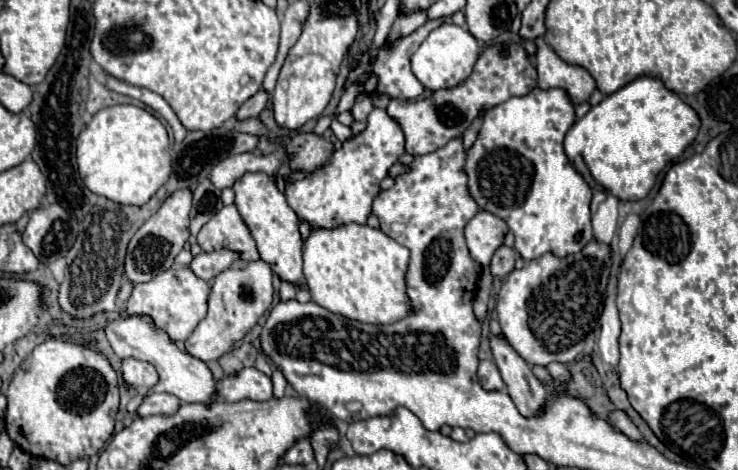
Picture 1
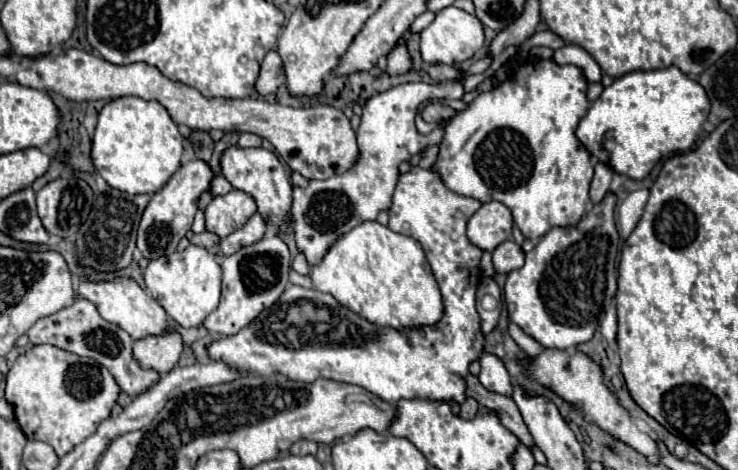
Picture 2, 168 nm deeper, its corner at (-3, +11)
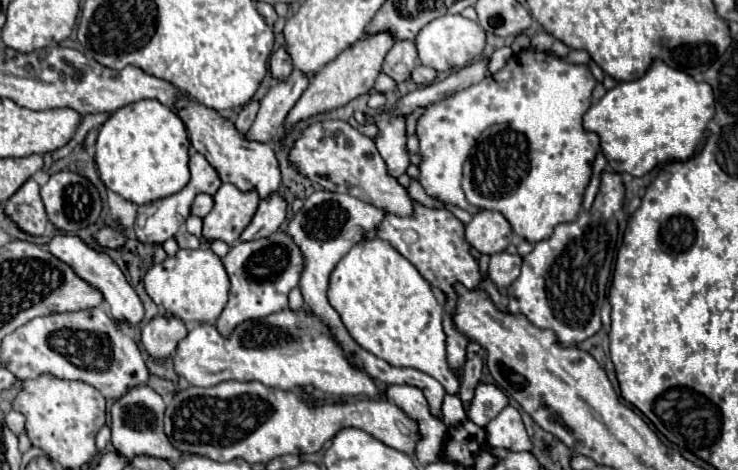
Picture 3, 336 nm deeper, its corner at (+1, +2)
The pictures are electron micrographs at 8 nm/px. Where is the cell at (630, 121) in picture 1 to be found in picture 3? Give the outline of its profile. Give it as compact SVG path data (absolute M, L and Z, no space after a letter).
M655 61L641 79L619 83L613 89L609 89L601 101L593 103L583 117L583 129L587 133L599 135L601 151L613 173L629 173L633 177L643 177L659 163L689 159L695 153L699 141L703 139L705 127L711 121L713 113L715 99L707 83L697 83L687 73L671 69L663 61Z

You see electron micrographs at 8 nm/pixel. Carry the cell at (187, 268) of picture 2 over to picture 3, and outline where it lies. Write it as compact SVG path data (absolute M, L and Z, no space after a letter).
M179 249L177 255L167 257L163 263L153 265L145 275L145 291L153 303L165 309L169 315L179 317L185 323L211 321L215 323L227 303L229 277L221 259L211 249Z

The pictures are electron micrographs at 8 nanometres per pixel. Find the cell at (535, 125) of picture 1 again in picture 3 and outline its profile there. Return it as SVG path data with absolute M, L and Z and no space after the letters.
M533 49L521 51L505 69L427 107L417 121L419 153L423 157L419 183L427 195L457 205L471 215L483 209L503 213L513 233L529 243L551 237L555 225L577 219L585 187L591 179L599 137L585 133L583 115L591 105L595 83L595 77L585 65L569 65L551 53L537 53Z

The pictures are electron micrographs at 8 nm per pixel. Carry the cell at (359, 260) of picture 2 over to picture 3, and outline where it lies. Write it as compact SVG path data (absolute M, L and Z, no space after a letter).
M379 237L363 239L351 247L351 251L337 263L337 267L331 273L327 299L331 307L339 313L343 325L351 333L351 337L369 353L377 355L379 359L385 359L387 363L395 367L413 367L419 371L425 371L427 375L435 377L447 393L457 395L459 393L459 379L449 371L447 357L445 357L445 333L441 327L443 307L435 299L435 293L431 285L421 277L421 273L415 269L411 261L407 261L389 241L383 241Z

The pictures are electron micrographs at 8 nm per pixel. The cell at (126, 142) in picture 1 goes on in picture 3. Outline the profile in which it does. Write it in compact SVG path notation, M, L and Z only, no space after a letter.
M143 99L117 109L101 125L95 163L107 189L135 205L145 205L169 197L189 183L189 145L185 123L159 101Z

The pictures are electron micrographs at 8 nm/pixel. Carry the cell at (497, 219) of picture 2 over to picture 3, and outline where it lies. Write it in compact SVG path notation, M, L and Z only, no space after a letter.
M479 211L465 227L465 239L483 255L501 253L513 237L509 221L497 211Z

